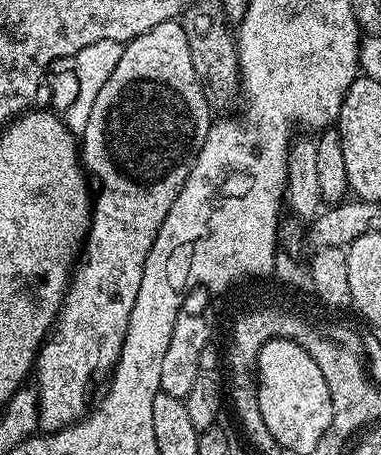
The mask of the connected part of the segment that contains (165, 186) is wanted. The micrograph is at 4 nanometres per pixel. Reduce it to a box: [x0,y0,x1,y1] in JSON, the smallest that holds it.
[35,19,211,434]

